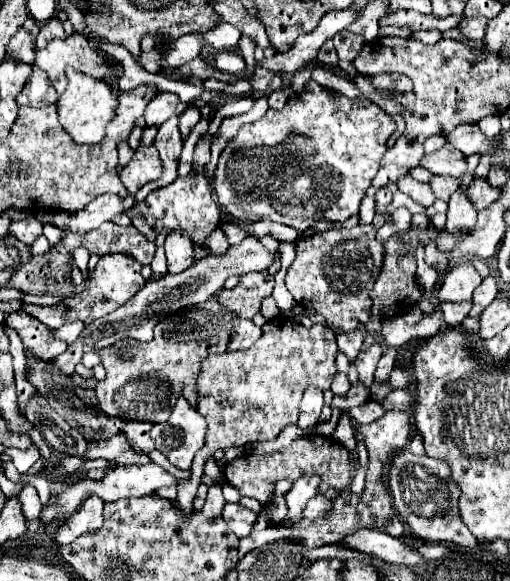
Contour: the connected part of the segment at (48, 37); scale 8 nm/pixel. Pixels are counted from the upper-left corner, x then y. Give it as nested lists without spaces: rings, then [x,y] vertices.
[[[52,17],[48,23],[44,23],[44,25],[40,27],[40,35],[38,35],[38,39],[36,39],[36,47],[38,47],[38,49],[44,49],[44,47],[48,45],[48,41],[52,41],[52,39],[62,39],[62,37],[66,37],[66,33],[64,33],[64,29],[62,29],[62,23],[58,21],[58,17]]]

